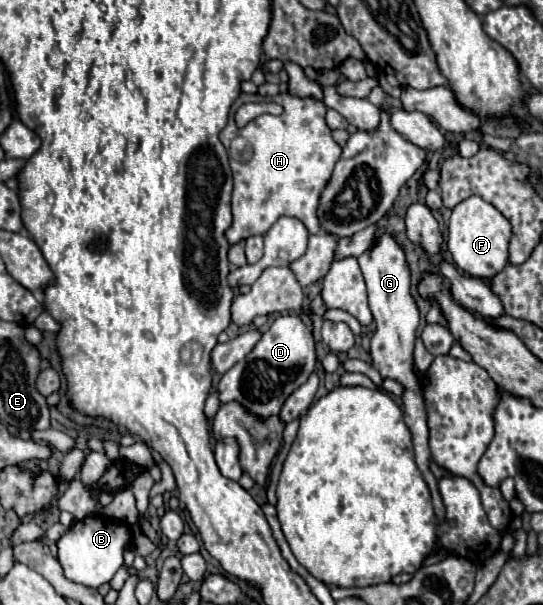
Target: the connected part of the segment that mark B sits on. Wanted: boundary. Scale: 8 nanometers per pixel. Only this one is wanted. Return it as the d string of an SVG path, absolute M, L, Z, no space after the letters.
M88 516L78 520L60 540L58 540L58 562L64 570L64 576L70 582L98 588L112 580L116 570L124 564L124 550L130 546L132 534L126 524L106 518L106 516Z

